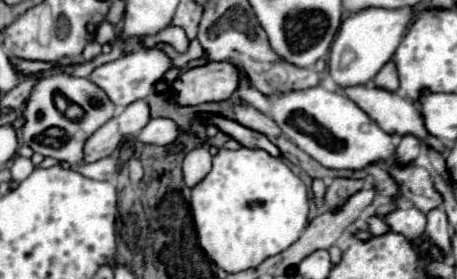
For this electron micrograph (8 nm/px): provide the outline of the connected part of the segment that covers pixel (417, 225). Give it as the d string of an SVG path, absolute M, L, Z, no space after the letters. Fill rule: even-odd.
M398 208L384 216L384 222L390 226L390 230L404 234L410 240L418 240L424 236L426 228L426 216L418 208Z

